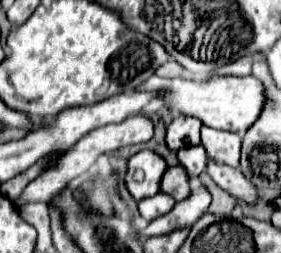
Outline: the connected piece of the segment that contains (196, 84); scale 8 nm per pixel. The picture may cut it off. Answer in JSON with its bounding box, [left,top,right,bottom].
[139,74,265,132]

